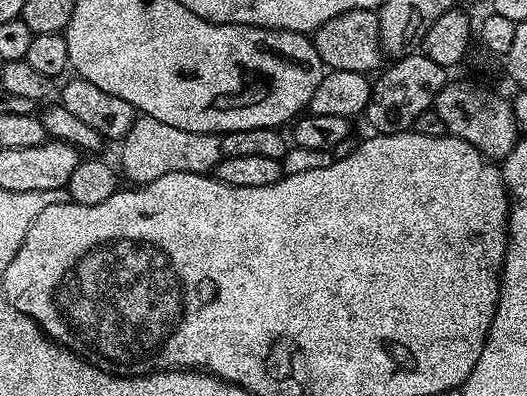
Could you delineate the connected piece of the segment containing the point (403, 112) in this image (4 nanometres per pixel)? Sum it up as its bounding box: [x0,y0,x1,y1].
[364,52,447,134]

